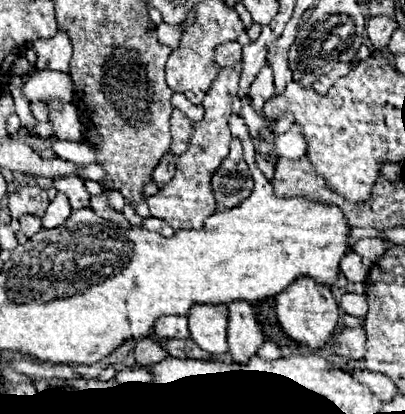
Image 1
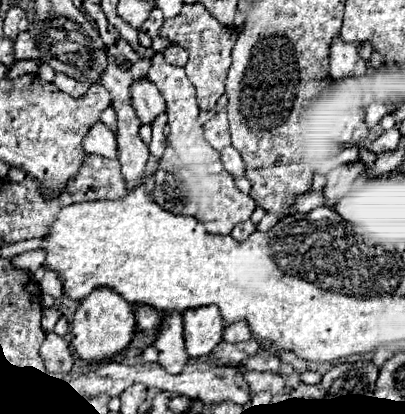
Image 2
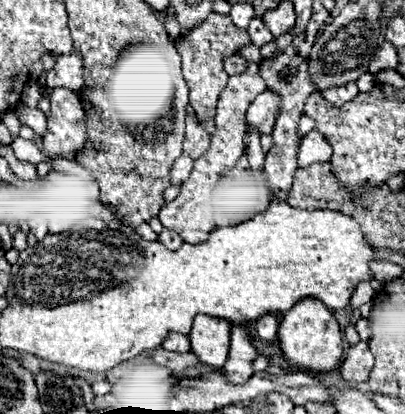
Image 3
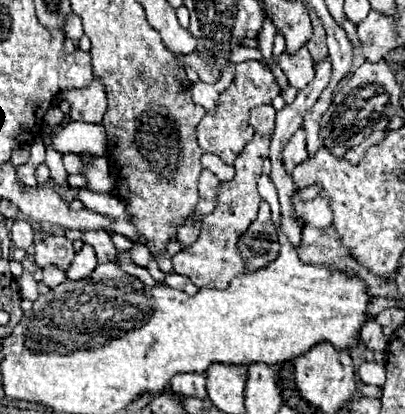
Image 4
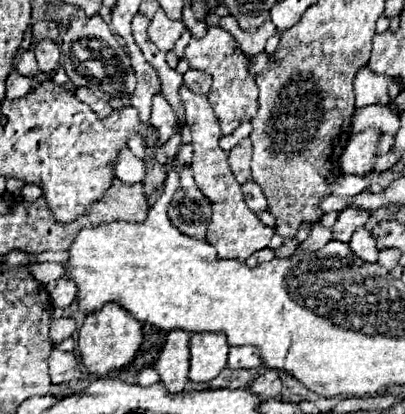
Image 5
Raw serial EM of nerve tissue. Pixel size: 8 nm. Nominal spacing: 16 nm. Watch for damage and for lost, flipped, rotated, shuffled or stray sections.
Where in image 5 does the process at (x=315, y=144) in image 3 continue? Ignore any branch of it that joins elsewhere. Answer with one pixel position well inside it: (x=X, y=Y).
(x=130, y=170)

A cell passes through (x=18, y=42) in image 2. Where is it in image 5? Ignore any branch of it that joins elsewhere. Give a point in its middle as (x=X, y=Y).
(x=48, y=54)

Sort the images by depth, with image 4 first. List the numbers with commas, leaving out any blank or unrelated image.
4, 1, 5, 2, 3

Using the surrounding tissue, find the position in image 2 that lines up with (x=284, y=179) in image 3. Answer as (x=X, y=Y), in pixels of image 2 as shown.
(x=128, y=170)

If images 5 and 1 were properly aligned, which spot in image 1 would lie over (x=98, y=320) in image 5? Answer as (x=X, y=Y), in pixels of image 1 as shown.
(x=318, y=296)

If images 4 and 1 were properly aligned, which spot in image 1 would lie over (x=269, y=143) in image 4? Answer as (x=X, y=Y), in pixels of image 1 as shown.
(x=237, y=79)

